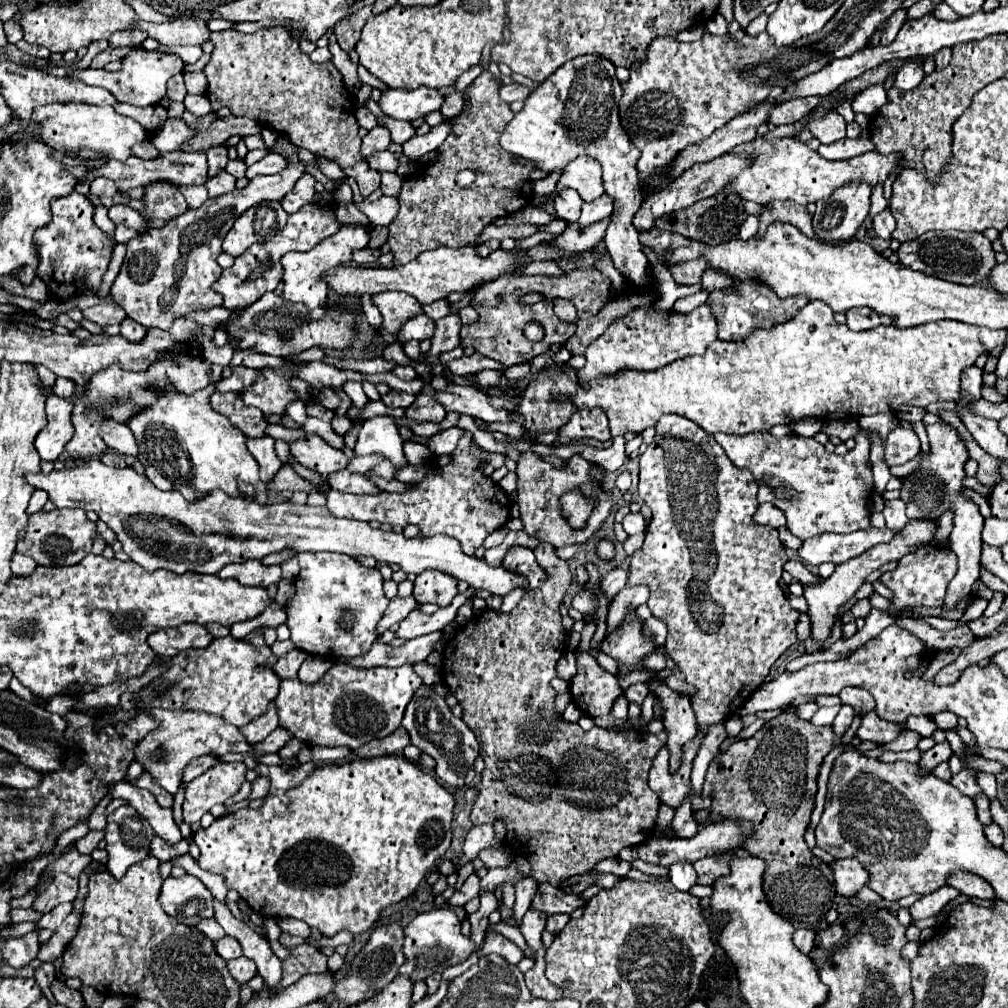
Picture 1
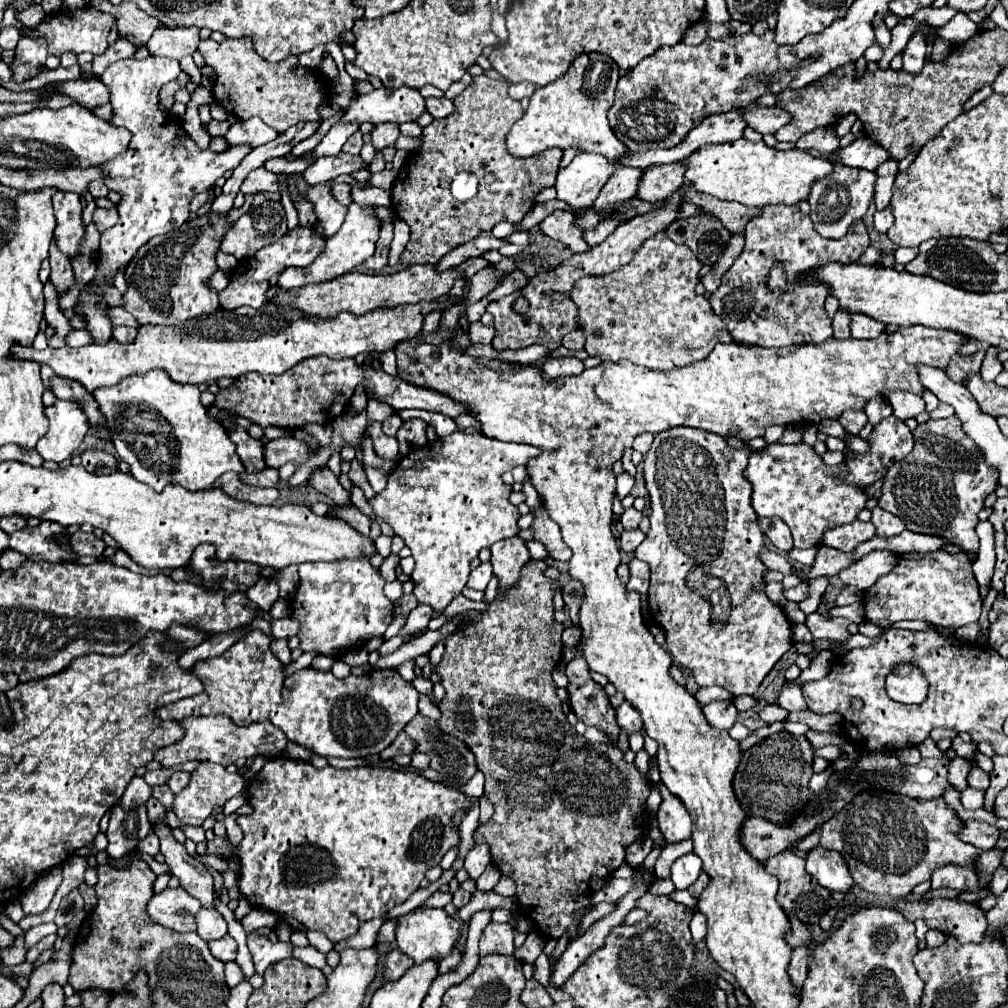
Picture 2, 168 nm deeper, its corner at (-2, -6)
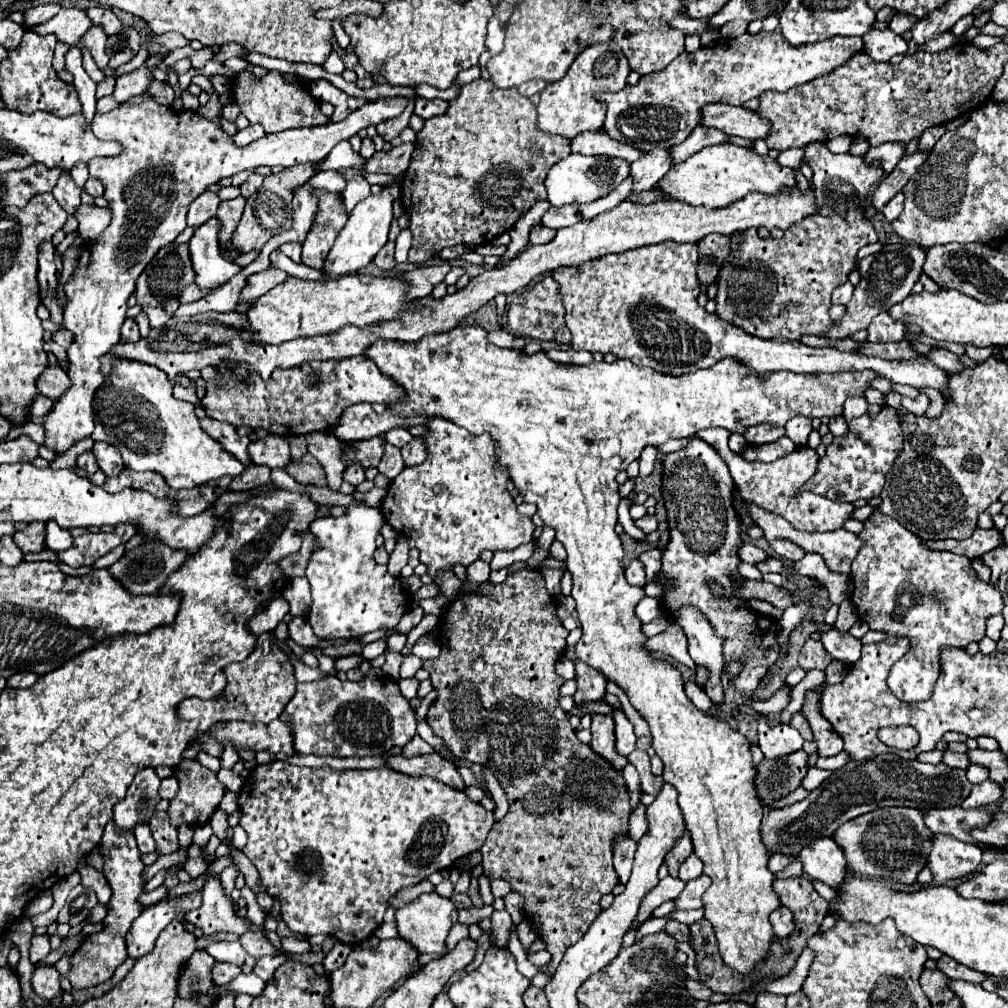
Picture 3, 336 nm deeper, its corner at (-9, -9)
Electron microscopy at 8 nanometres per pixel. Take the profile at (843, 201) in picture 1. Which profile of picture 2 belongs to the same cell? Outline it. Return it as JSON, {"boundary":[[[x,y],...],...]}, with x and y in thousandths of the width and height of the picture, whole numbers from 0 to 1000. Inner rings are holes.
{"boundary":[[[825,157],[827,169],[821,173],[821,177],[813,177],[813,181],[806,183],[802,200],[804,200],[804,216],[810,224],[810,228],[817,236],[835,236],[841,226],[845,224],[847,218],[853,218],[867,194],[867,181],[869,181],[869,171],[853,169],[853,167],[843,167],[837,165],[831,157]]]}

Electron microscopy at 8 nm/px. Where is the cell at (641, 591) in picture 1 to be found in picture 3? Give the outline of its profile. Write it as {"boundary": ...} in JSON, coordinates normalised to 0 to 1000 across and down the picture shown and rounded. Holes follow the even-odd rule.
{"boundary":[[[646,545],[646,547],[640,547],[636,549],[634,557],[640,561],[640,566],[642,566],[642,578],[646,578],[652,568],[656,566],[656,547],[654,545]]]}

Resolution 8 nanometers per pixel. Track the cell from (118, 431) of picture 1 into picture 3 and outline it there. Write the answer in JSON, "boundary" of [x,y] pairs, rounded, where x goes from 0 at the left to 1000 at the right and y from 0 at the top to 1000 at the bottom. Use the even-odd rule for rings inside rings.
{"boundary":[[[59,362],[47,364],[43,368],[43,374],[39,374],[39,390],[47,392],[53,398],[57,398],[63,390],[66,390],[66,386],[70,386],[70,376],[66,368],[63,368]]]}

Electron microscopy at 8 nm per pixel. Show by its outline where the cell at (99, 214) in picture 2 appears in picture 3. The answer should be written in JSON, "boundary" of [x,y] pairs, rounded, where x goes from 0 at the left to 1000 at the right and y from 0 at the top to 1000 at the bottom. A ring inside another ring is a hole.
{"boundary":[[[80,203],[74,215],[78,219],[78,233],[84,239],[92,239],[110,223],[110,207],[100,207],[96,203]]]}

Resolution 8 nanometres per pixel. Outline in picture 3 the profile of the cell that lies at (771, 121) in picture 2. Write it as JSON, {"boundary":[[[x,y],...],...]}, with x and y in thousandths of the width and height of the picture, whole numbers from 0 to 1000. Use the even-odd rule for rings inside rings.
{"boundary":[[[701,104],[701,108],[697,108],[697,124],[717,128],[721,134],[743,138],[761,138],[765,132],[765,120],[751,110],[725,104]]]}

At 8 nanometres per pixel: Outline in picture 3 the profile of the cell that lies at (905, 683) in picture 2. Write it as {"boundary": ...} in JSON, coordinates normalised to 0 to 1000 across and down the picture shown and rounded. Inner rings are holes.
{"boundary":[[[868,505],[868,509],[858,517],[858,525],[852,533],[856,533],[860,541],[846,555],[844,596],[848,598],[850,610],[854,610],[864,624],[878,626],[884,632],[900,630],[904,634],[902,648],[886,660],[880,680],[884,688],[898,697],[920,695],[926,689],[926,682],[932,672],[932,642],[959,642],[963,636],[971,636],[977,630],[979,612],[995,606],[995,588],[973,576],[959,553],[941,547],[922,547],[908,529],[898,525],[888,515],[872,509],[872,505]]]}

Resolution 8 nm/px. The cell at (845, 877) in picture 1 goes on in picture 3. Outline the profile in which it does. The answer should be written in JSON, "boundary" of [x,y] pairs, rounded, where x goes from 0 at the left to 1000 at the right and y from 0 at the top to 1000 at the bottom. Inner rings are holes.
{"boundary":[[[824,830],[807,834],[797,842],[797,846],[793,846],[793,852],[797,854],[797,864],[805,872],[816,874],[826,882],[832,882],[832,878],[838,874],[838,848]]]}

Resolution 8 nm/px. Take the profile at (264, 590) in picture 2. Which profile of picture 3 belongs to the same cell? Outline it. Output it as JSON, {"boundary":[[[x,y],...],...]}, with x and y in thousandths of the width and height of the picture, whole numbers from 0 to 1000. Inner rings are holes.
{"boundary":[[[281,592],[271,594],[261,608],[257,608],[255,612],[249,612],[249,614],[245,616],[247,628],[255,632],[255,630],[259,630],[259,628],[263,628],[263,626],[271,626],[285,606],[287,606],[287,600],[285,600],[285,596],[283,596]]]}

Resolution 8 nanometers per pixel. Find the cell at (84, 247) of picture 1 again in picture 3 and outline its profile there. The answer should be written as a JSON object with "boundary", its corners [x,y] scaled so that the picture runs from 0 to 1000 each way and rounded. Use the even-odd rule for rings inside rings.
{"boundary":[[[63,170],[63,176],[57,180],[53,188],[53,195],[68,213],[72,213],[80,203],[80,188],[74,184],[74,180],[66,170]]]}

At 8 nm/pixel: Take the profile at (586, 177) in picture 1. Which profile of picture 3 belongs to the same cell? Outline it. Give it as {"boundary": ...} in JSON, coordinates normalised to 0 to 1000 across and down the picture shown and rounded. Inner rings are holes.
{"boundary":[[[566,152],[564,156],[561,156],[559,160],[555,160],[553,164],[547,166],[543,180],[541,180],[541,186],[543,186],[543,191],[545,191],[543,197],[547,199],[547,203],[586,201],[594,195],[604,193],[622,176],[624,176],[624,162],[620,162],[618,158],[598,156],[598,154],[580,156],[580,154]]]}

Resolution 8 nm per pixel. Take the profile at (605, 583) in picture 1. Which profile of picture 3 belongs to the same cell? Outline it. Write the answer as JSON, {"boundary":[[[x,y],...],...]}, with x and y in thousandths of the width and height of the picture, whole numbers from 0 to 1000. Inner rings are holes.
{"boundary":[[[628,555],[626,561],[620,564],[620,572],[622,572],[622,576],[626,580],[638,582],[640,580],[640,564],[638,564],[638,561],[632,555]]]}

